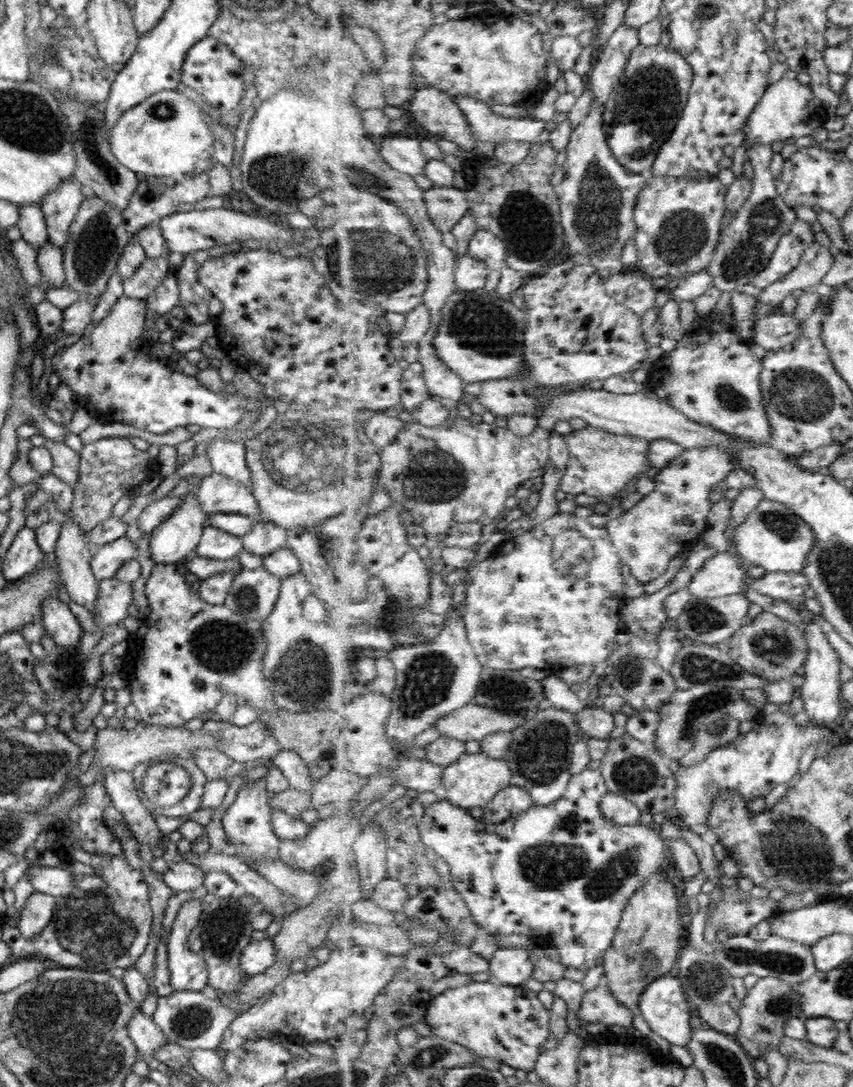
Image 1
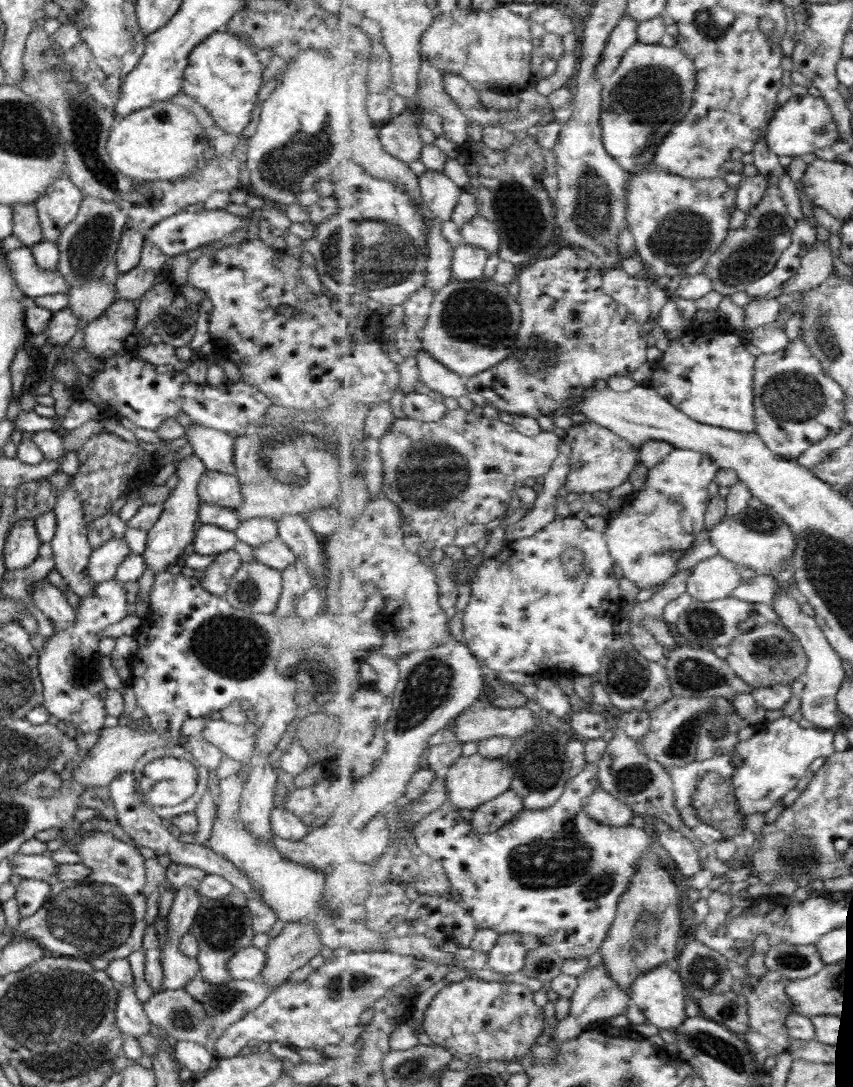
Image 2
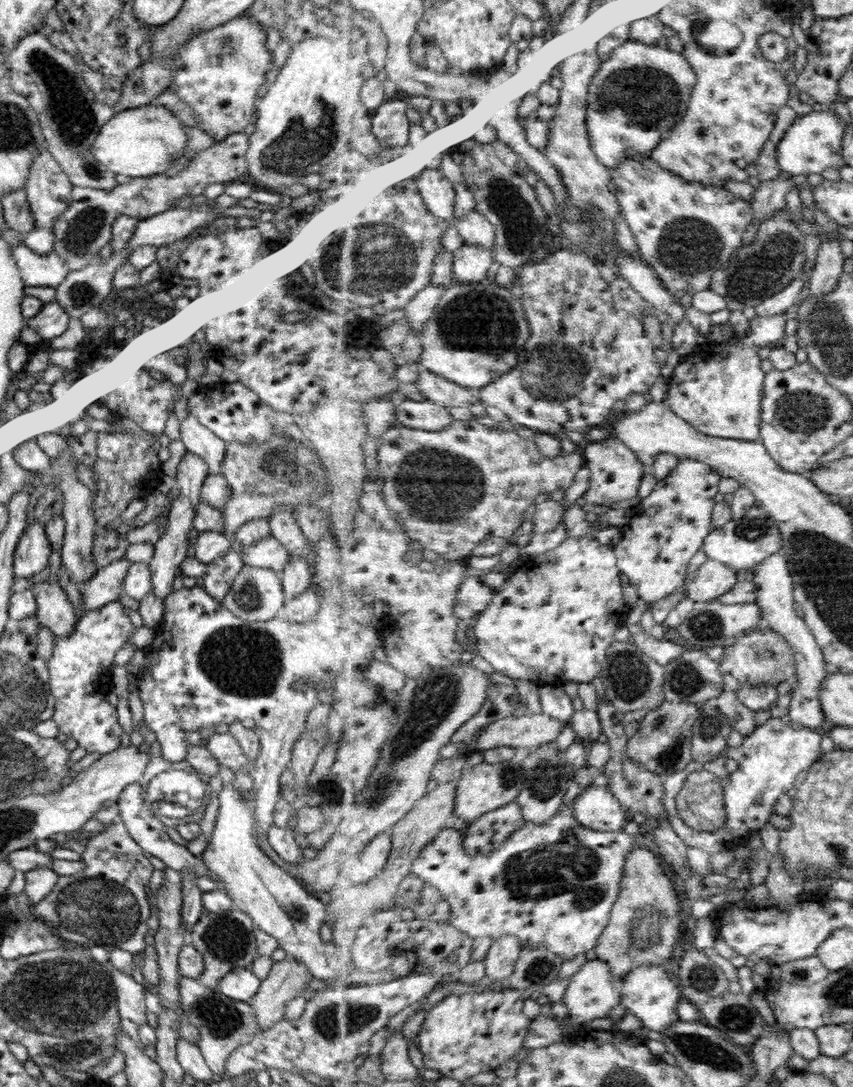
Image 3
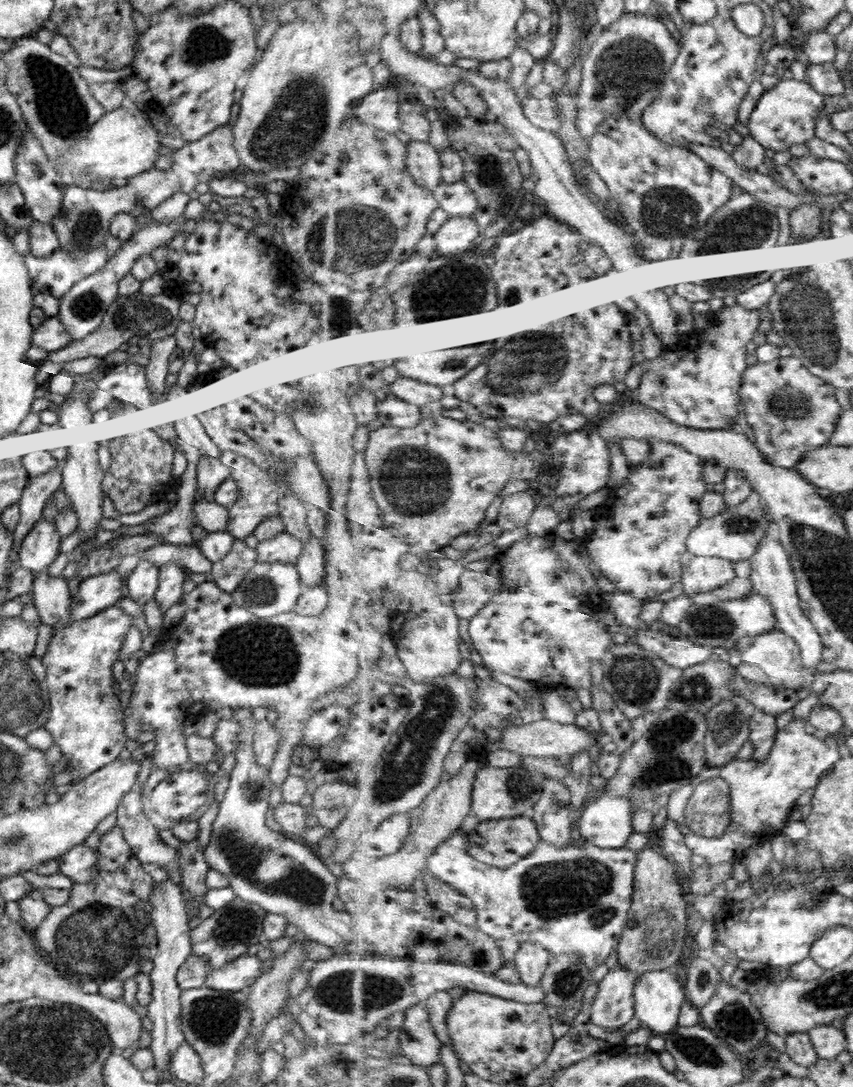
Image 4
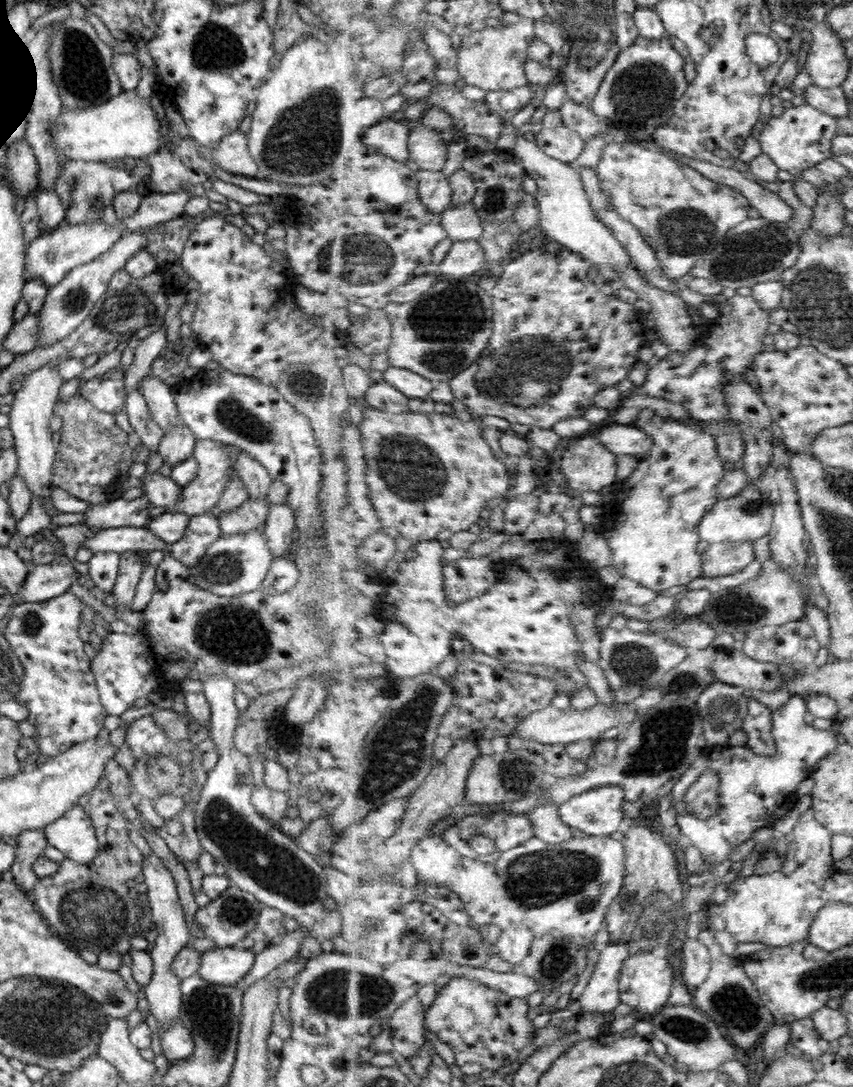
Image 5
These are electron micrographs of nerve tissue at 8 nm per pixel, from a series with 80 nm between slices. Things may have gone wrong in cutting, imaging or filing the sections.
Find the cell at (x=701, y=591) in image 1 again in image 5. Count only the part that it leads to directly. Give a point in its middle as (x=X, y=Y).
(x=720, y=560)

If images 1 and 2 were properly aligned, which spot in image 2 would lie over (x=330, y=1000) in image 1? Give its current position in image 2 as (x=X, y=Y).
(x=328, y=1010)

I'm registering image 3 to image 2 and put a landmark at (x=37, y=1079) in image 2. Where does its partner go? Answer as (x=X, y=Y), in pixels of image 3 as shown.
(x=45, y=1062)

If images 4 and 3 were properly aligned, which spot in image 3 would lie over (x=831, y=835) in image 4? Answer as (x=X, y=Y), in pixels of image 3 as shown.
(x=820, y=831)

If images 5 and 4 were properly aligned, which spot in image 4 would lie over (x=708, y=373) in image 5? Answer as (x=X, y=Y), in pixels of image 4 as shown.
(x=692, y=385)

